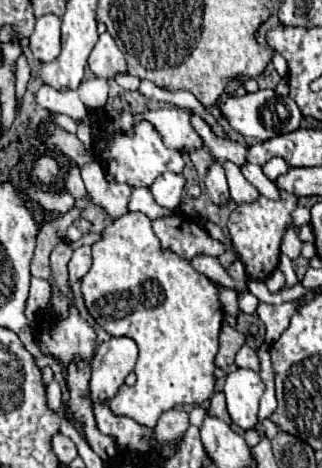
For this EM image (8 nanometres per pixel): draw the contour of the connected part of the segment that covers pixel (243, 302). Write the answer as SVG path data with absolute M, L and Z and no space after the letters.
M252 293L238 295L238 307L242 313L256 313L256 305L258 305L258 299Z

